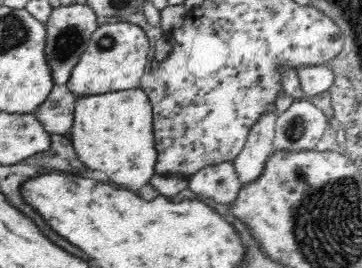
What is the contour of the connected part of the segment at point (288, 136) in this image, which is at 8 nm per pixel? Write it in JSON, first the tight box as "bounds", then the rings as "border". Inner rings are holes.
{"bounds":[273,99,329,152],"border":[[[294,99],[292,106],[277,117],[273,147],[276,152],[310,152],[326,136],[328,125],[329,119],[312,102]]]}

